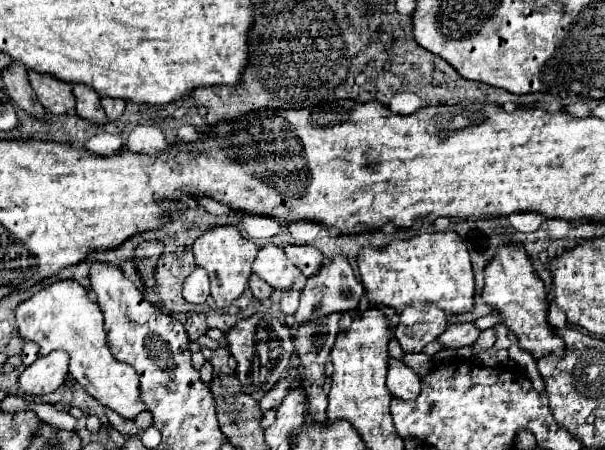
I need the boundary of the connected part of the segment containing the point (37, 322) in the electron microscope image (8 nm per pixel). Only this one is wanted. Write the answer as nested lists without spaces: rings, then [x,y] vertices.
[[[60,281],[46,287],[32,299],[18,305],[16,321],[20,337],[34,341],[42,355],[48,355],[56,349],[66,351],[70,355],[70,375],[100,405],[116,411],[124,419],[136,419],[140,413],[148,411],[144,401],[140,401],[140,383],[136,371],[112,355],[106,341],[104,315],[82,285],[76,281]]]

